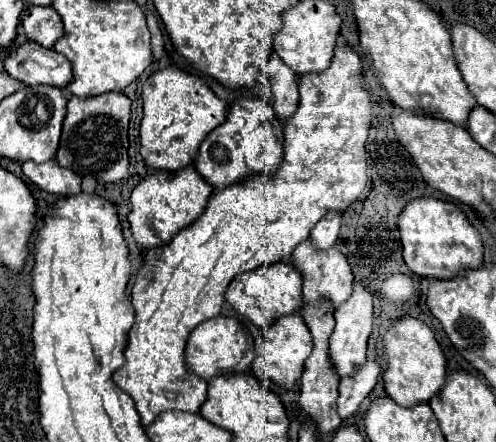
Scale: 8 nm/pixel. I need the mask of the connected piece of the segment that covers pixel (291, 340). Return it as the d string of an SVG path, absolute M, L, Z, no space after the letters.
M293 314L293 316L283 316L281 320L277 320L277 324L273 324L273 328L269 330L262 330L263 346L265 354L269 358L269 362L263 362L261 366L261 376L265 376L267 380L271 380L273 384L285 388L285 390L293 390L297 388L297 380L303 374L303 364L307 360L307 356L311 354L311 332L305 326L305 322L301 320L301 314Z

